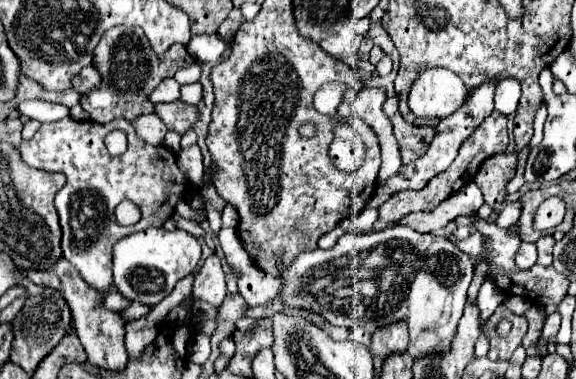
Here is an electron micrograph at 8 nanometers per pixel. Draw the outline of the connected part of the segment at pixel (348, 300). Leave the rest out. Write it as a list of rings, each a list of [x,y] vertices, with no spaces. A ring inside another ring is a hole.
[[[390,226],[380,232],[344,234],[330,250],[318,248],[312,252],[304,252],[292,262],[292,266],[282,270],[280,276],[286,280],[280,296],[290,308],[310,308],[314,312],[320,312],[334,326],[364,328],[374,332],[390,324],[406,322],[410,332],[408,354],[412,358],[422,358],[428,354],[440,354],[448,350],[452,334],[456,332],[456,324],[464,312],[466,290],[474,276],[474,262],[448,238],[438,238],[434,234],[420,234],[406,226]],[[362,278],[378,278],[380,280],[378,292],[384,292],[386,298],[380,300],[380,298],[362,296],[356,286]]]

